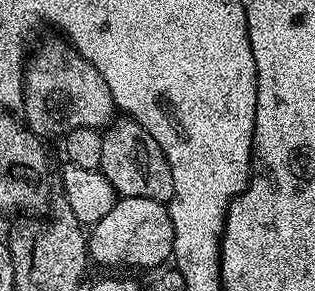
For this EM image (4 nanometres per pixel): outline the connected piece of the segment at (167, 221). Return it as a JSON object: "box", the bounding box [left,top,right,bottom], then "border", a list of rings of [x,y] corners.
{"box":[87,196,175,270],"border":[[[124,196],[116,199],[113,210],[101,218],[101,222],[90,225],[87,238],[87,250],[92,261],[99,264],[124,264],[127,268],[147,268],[154,270],[166,265],[172,259],[173,230],[175,221],[171,219],[171,209],[164,201],[153,198]]]}

